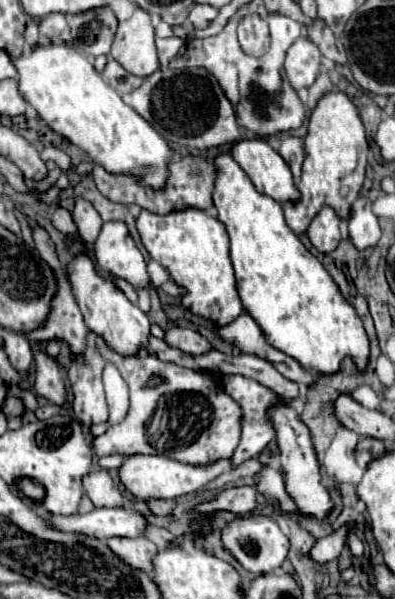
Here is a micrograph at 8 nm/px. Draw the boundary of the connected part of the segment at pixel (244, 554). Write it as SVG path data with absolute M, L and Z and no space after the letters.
M249 516L249 518L235 520L223 530L223 544L227 550L235 554L235 558L241 562L245 570L255 574L269 574L277 570L285 562L289 552L287 536L281 532L279 524L267 516Z

